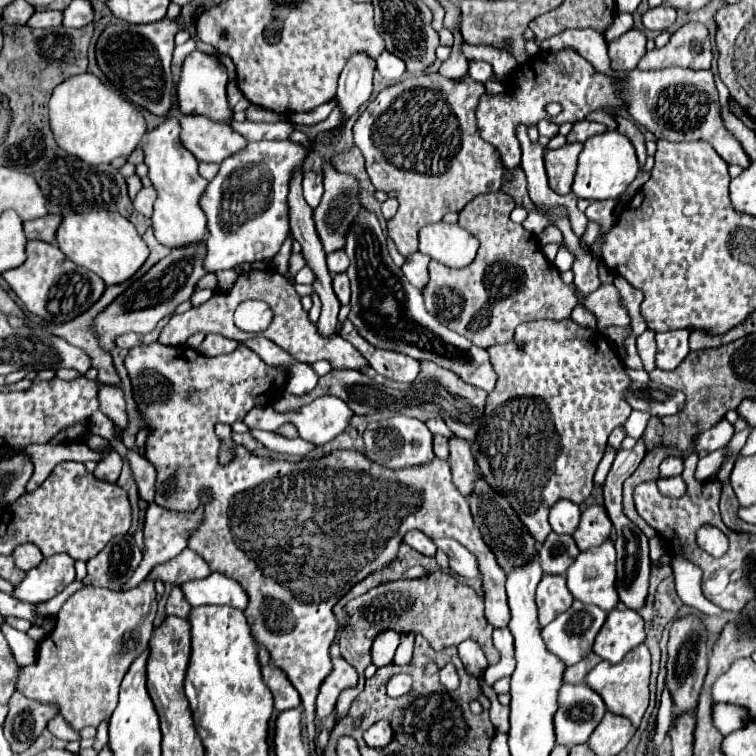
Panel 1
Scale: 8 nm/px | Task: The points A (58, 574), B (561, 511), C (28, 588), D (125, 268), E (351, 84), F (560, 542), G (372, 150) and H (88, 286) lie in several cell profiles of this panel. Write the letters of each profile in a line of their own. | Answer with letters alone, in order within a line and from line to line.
A C
B
D
E
F
G
H

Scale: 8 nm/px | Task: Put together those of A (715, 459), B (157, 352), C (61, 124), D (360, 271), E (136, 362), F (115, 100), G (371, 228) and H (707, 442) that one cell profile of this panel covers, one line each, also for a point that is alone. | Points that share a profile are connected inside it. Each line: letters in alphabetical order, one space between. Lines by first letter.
A
B E
C F
D G
H

